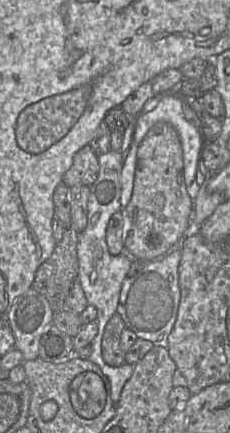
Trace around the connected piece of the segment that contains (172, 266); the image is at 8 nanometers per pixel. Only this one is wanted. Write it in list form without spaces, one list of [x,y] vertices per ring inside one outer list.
[[[180,251],[168,252],[160,258],[143,262],[142,268],[134,276],[127,276],[122,282],[117,313],[137,338],[148,340],[154,346],[168,347],[168,336],[177,318],[180,259]]]

